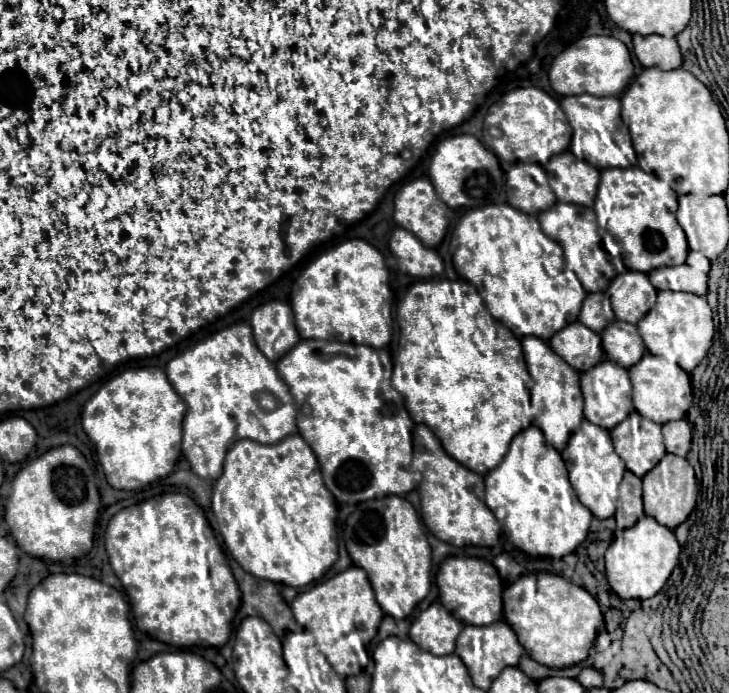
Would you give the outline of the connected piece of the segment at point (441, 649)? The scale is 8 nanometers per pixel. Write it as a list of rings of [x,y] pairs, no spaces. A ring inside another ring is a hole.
[[[434,601],[410,627],[410,639],[424,651],[434,655],[454,653],[456,637],[460,635],[464,623],[452,617],[444,605]]]

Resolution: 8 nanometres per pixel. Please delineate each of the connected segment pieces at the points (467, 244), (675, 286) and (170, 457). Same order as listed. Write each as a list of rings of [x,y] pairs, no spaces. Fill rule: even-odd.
[[[508,203],[484,205],[478,209],[470,209],[462,215],[456,225],[456,237],[458,249],[454,251],[454,269],[478,289],[492,317],[506,325],[516,337],[534,335],[548,341],[552,333],[578,319],[586,291],[580,285],[578,277],[568,271],[562,247],[542,233],[540,223],[534,215],[522,213]]]
[[[678,265],[678,267],[660,267],[648,273],[652,285],[656,285],[658,291],[672,289],[672,291],[690,291],[696,295],[706,295],[706,281],[708,275],[694,271],[690,265]]]
[[[158,367],[128,369],[106,381],[84,405],[82,427],[94,441],[98,459],[114,489],[134,491],[172,473],[182,447],[184,401]]]

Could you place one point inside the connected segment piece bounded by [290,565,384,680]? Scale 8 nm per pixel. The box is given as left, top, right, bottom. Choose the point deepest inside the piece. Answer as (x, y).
(318, 609)

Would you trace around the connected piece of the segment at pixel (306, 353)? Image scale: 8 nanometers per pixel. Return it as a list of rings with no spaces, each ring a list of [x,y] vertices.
[[[302,339],[276,361],[276,369],[294,397],[298,431],[318,455],[324,485],[338,503],[406,495],[418,487],[408,471],[414,421],[391,385],[393,362],[387,350]]]

